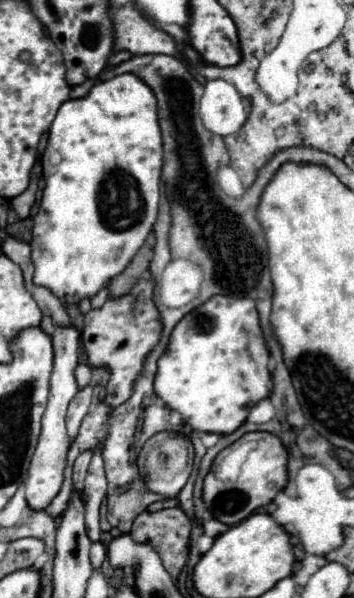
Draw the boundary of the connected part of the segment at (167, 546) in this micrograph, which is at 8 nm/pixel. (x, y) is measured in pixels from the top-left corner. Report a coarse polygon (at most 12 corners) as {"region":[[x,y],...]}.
{"region":[[181,508],[141,512],[135,540],[149,540],[173,580],[187,562],[191,520]]}

